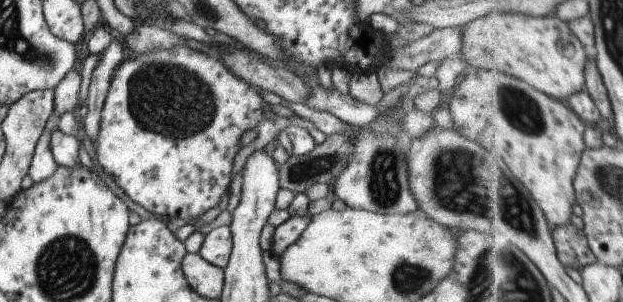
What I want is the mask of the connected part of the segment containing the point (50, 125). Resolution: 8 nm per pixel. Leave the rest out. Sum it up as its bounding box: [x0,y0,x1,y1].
[27,112,58,182]

